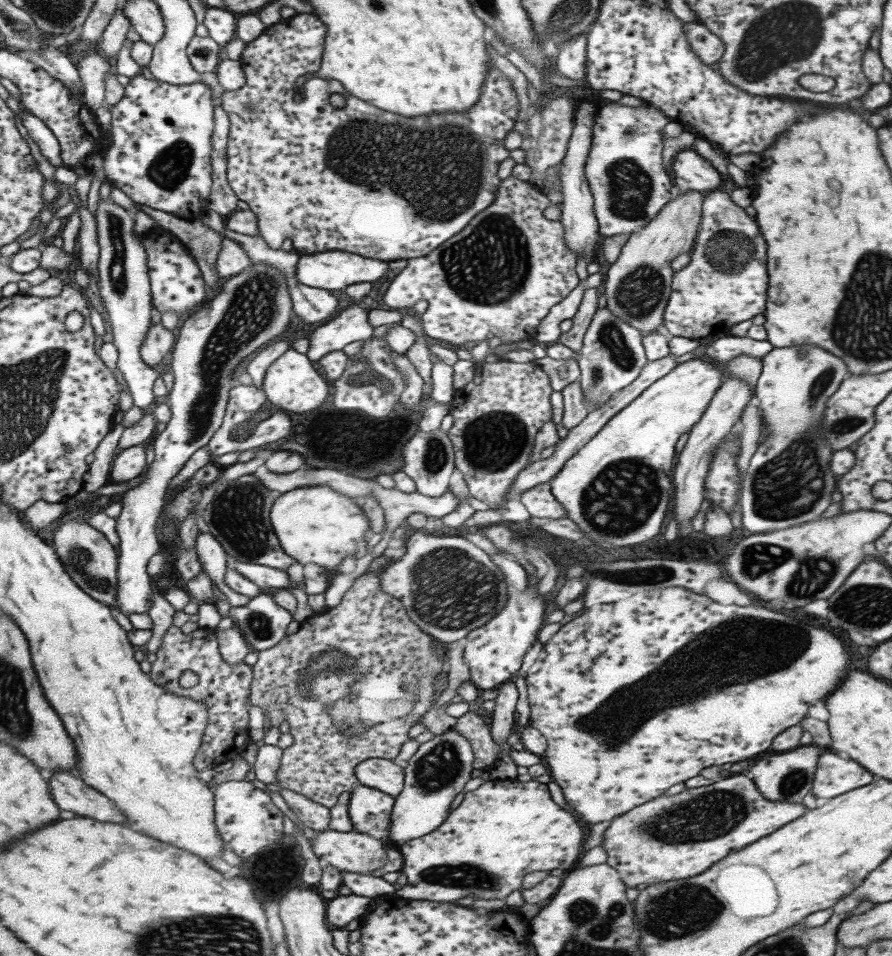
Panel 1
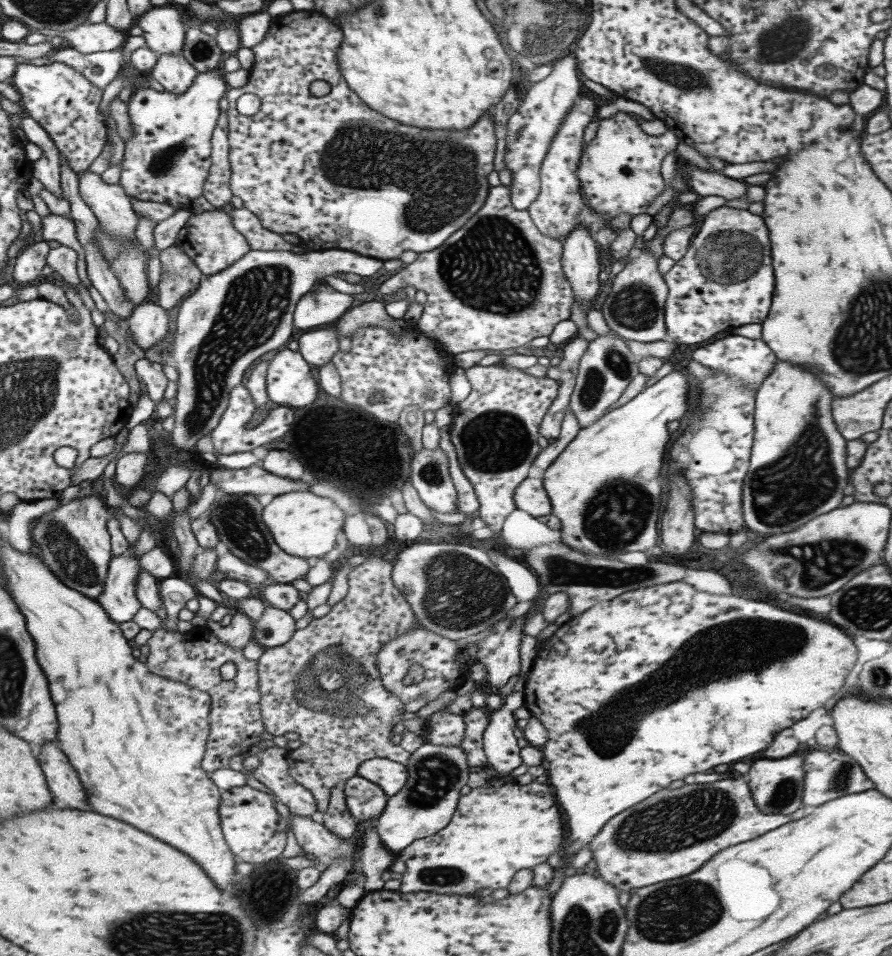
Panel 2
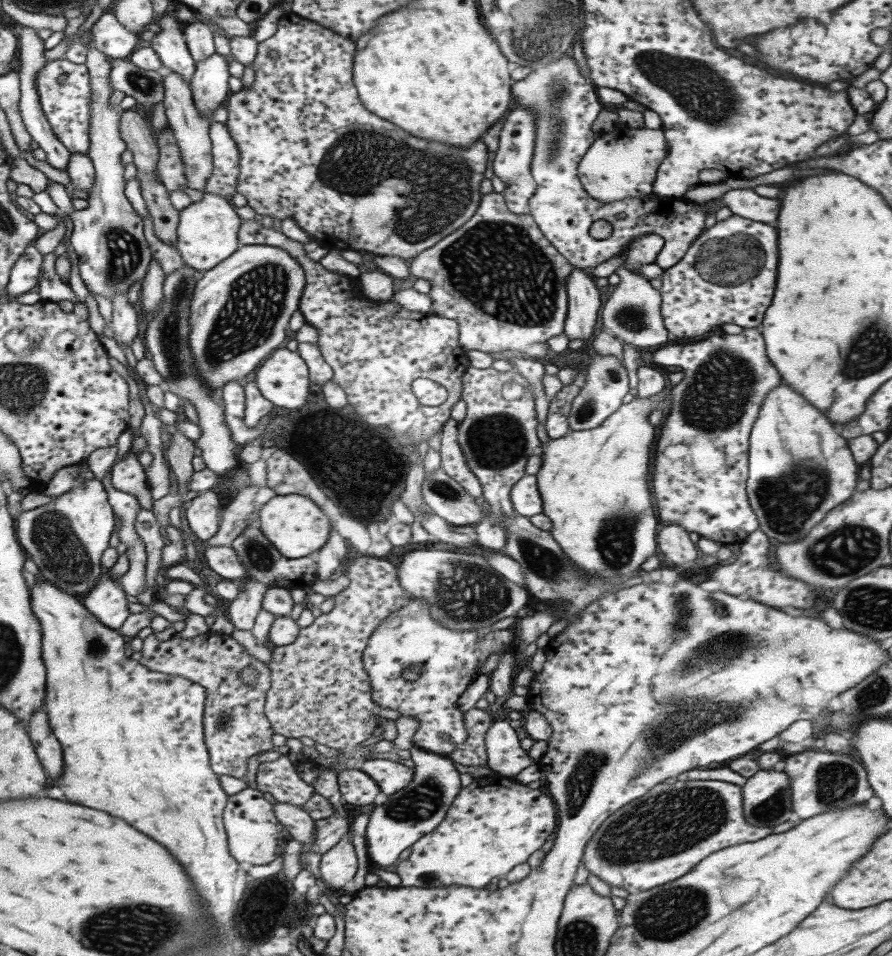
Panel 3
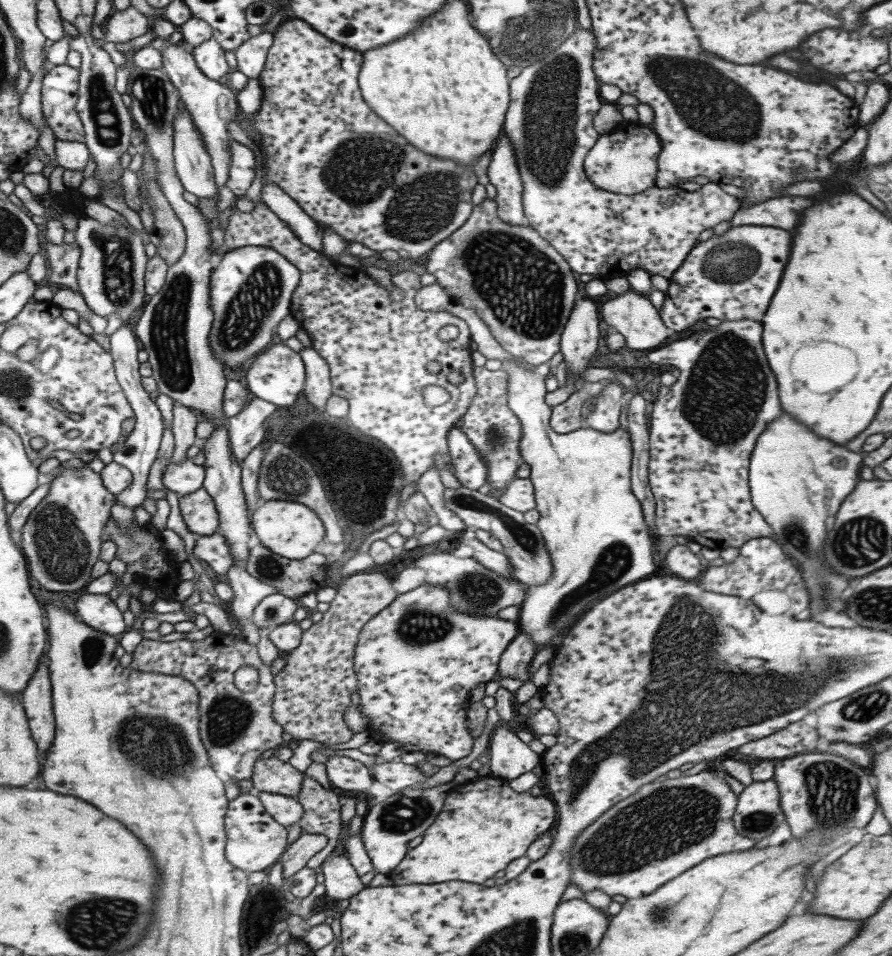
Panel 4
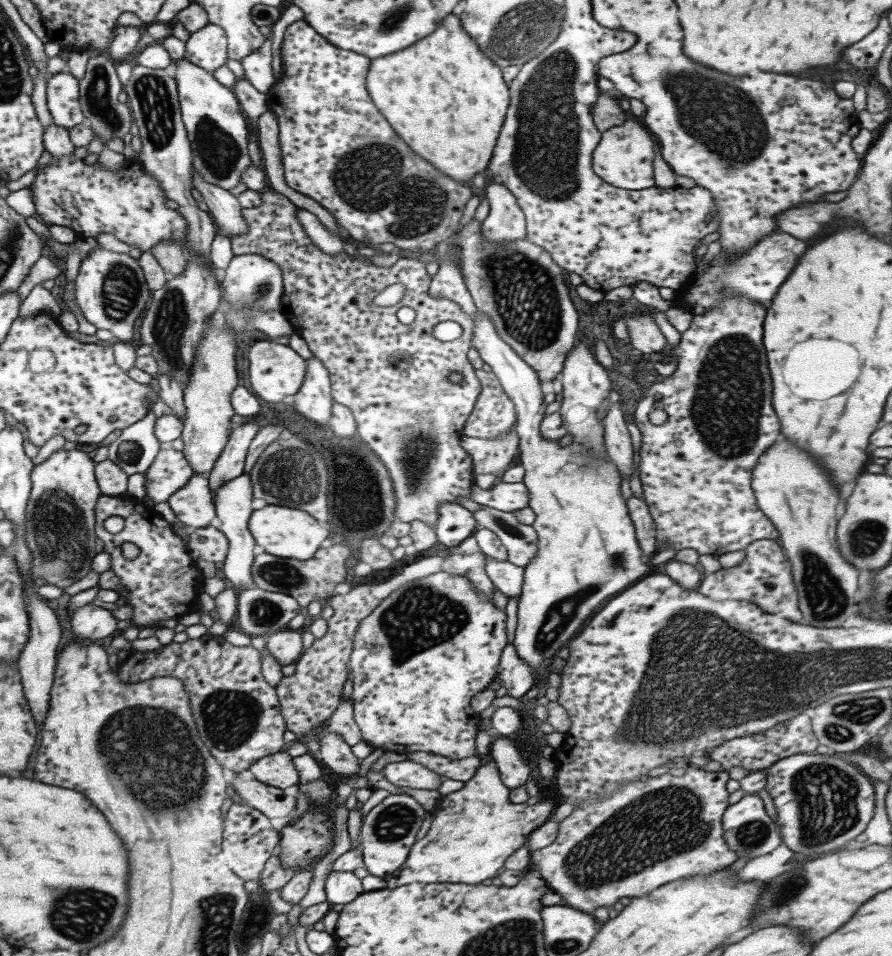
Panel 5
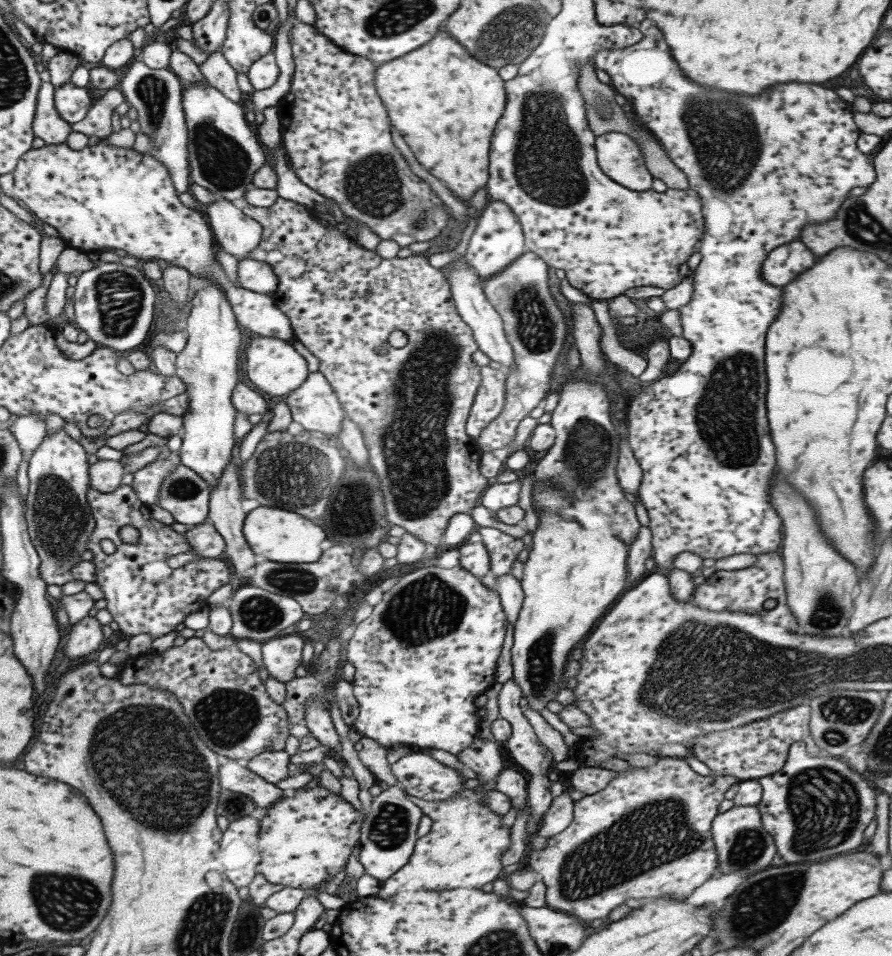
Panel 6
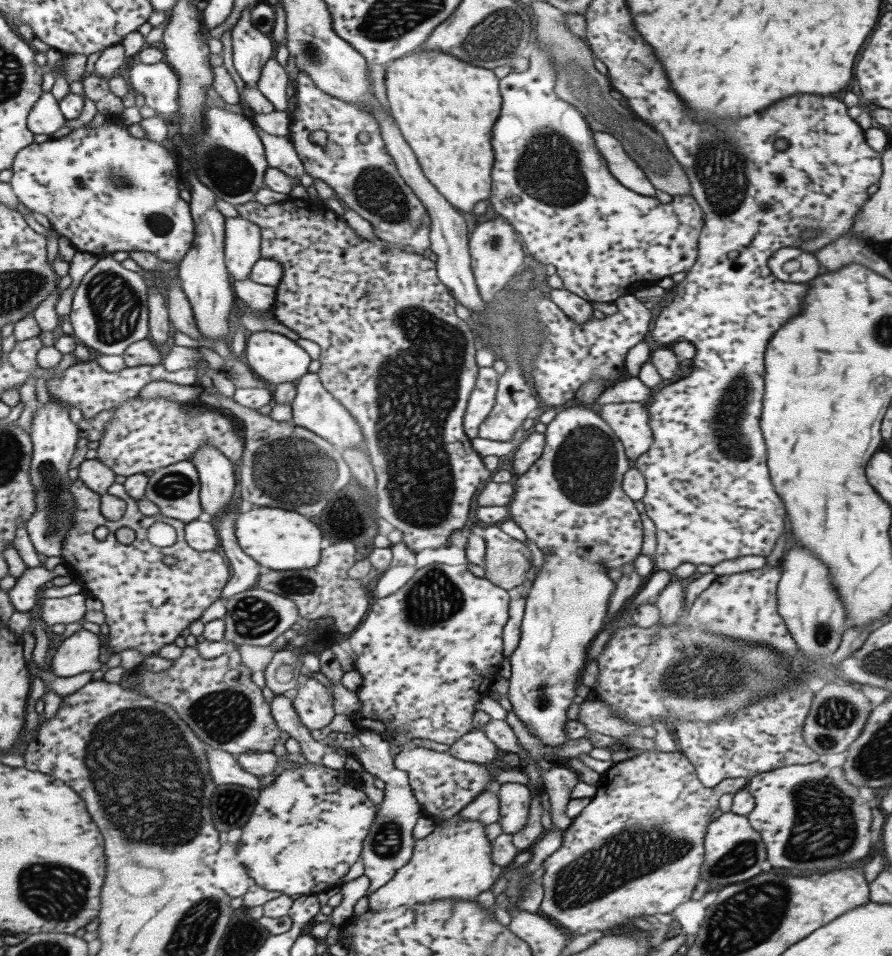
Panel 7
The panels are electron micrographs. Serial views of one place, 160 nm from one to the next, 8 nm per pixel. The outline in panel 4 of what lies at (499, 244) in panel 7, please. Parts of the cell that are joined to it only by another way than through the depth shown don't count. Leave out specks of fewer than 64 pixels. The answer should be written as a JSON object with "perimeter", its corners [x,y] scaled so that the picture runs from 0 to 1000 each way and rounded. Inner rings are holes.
{"perimeter":[[[564,138],[557,144],[549,161],[545,181],[547,190],[555,196],[557,230],[571,236],[591,236],[584,213],[585,188],[574,151]]]}

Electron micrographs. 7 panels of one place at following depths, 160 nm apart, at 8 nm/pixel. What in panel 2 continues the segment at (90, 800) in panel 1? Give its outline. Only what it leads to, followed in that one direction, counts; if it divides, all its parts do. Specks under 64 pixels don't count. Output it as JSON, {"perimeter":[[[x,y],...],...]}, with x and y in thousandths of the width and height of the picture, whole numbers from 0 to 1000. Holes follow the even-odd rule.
{"perimeter":[[[62,776],[48,780],[46,801],[50,801],[50,810],[62,831],[64,843],[82,847],[102,847],[89,810],[84,808],[77,793],[73,791],[73,787],[68,787],[68,782]]]}

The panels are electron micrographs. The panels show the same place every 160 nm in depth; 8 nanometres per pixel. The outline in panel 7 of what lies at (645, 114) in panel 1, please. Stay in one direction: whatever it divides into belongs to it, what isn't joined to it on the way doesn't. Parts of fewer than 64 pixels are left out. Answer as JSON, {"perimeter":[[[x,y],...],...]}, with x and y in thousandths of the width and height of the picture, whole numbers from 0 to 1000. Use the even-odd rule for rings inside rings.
{"perimeter":[[[669,137],[664,139],[664,145],[667,155],[680,173],[683,182],[696,195],[719,205],[728,207],[734,205],[733,195],[726,189],[715,172],[709,165],[705,165],[691,144],[687,144],[684,140]]]}

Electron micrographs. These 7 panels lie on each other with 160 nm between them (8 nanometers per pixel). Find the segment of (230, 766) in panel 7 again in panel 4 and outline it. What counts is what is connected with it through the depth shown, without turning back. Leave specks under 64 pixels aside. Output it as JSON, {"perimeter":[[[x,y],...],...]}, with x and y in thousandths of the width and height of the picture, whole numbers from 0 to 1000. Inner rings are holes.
{"perimeter":[[[289,828],[293,843],[304,857],[315,864],[322,865],[337,857],[340,847],[331,834],[303,828]]]}

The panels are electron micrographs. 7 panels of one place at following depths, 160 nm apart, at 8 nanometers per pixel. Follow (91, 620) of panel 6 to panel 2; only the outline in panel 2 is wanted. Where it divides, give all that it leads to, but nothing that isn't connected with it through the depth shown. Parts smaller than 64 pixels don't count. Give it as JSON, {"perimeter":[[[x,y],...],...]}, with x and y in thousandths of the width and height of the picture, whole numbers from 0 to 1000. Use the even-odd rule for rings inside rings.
{"perimeter":[[[149,570],[136,582],[130,582],[122,593],[118,617],[109,627],[133,653],[149,651],[152,642],[159,637],[154,623],[157,607],[157,583],[151,582]]]}

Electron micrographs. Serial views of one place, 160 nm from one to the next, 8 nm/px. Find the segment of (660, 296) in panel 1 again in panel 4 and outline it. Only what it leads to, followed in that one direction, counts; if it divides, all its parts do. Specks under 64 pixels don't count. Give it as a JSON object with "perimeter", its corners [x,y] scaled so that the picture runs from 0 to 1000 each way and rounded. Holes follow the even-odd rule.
{"perimeter":[[[710,303],[680,314],[674,320],[672,332],[687,346],[696,349],[701,362],[707,366],[730,367],[737,365],[739,360],[743,360],[753,350],[753,347],[741,338],[738,325],[726,311]]]}

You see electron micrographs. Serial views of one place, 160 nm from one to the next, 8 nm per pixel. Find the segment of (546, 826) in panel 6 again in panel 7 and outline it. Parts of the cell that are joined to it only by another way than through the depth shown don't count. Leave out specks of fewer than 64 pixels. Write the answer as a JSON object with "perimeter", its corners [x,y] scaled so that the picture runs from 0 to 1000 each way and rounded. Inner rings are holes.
{"perimeter":[[[623,800],[614,805],[605,805],[609,826],[614,831],[615,856],[618,862],[632,869],[641,858],[633,854],[633,843],[640,835],[639,828],[649,818],[647,809],[632,800]]]}

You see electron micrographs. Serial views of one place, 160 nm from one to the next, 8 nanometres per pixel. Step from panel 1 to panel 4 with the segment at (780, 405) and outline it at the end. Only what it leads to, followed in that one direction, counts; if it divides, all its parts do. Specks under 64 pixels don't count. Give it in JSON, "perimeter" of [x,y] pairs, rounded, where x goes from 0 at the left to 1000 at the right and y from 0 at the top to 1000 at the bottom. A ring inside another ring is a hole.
{"perimeter":[[[878,429],[851,453],[842,472],[839,487],[842,527],[864,551],[865,564],[880,582],[898,594],[909,626],[909,642],[927,636],[936,636],[938,640],[945,638],[945,632],[938,630],[945,630],[943,619],[952,613],[947,603],[933,598],[923,590],[907,590],[907,584],[916,584],[916,573],[930,556],[938,531],[959,510],[969,477],[917,457]]]}

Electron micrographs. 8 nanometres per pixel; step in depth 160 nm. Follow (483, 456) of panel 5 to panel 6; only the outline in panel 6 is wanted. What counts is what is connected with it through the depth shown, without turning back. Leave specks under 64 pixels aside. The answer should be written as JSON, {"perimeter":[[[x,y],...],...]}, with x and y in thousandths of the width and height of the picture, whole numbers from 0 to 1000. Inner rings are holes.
{"perimeter":[[[589,262],[571,278],[566,278],[566,282],[539,293],[539,298],[548,318],[561,331],[576,379],[575,388],[566,390],[566,421],[562,431],[531,460],[541,474],[571,467],[575,462],[582,440],[593,434],[614,412],[618,389],[633,362],[636,339],[633,331],[615,306],[613,278],[598,264]]]}

